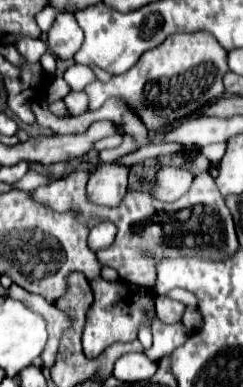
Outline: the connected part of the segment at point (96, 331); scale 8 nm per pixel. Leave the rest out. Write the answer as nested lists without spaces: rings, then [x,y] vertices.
[[[94,279],[90,281],[92,291],[94,291],[94,305],[86,315],[86,327],[82,335],[82,347],[88,357],[98,357],[108,345],[116,341],[134,341],[138,327],[142,323],[148,323],[144,315],[144,307],[150,303],[150,293],[148,289],[136,287],[126,281],[116,281],[110,283],[106,279]]]

